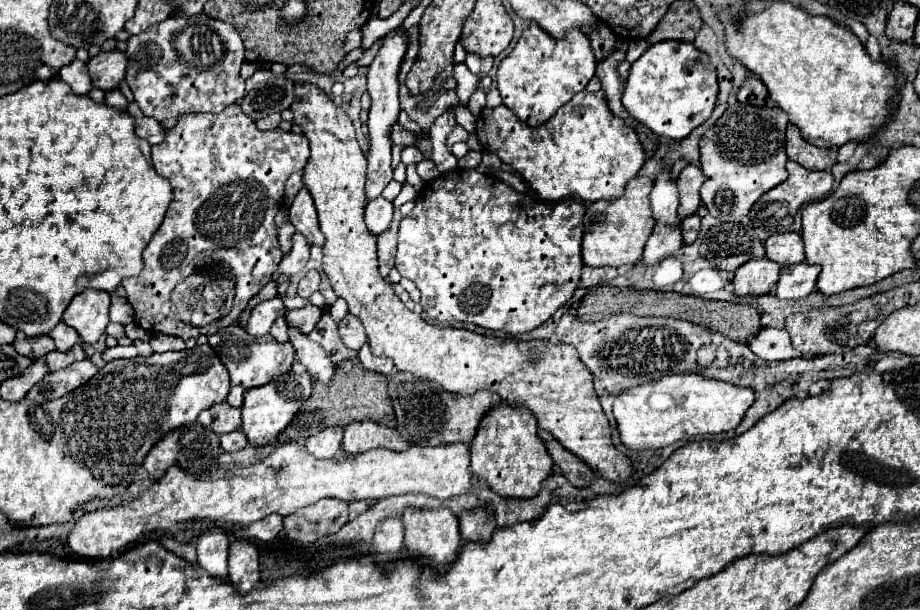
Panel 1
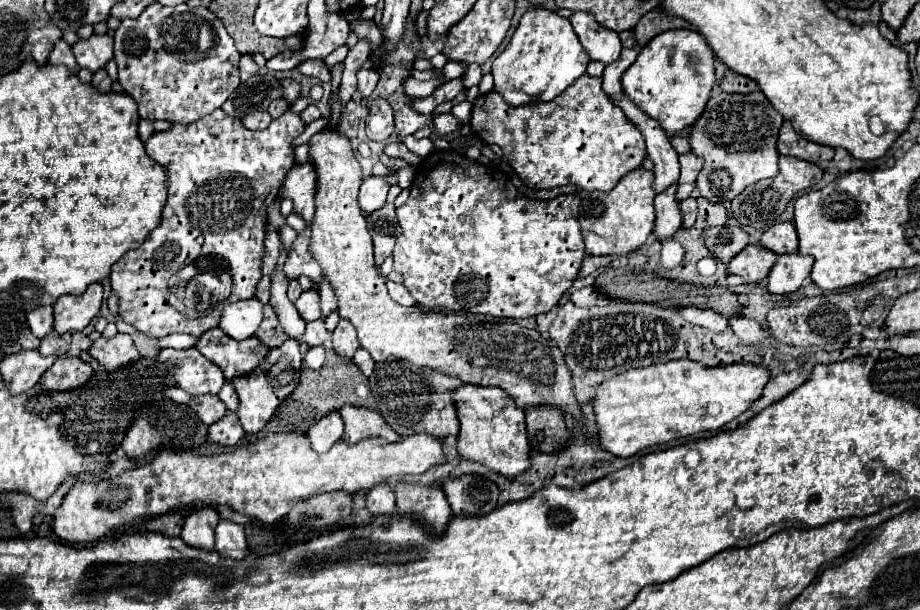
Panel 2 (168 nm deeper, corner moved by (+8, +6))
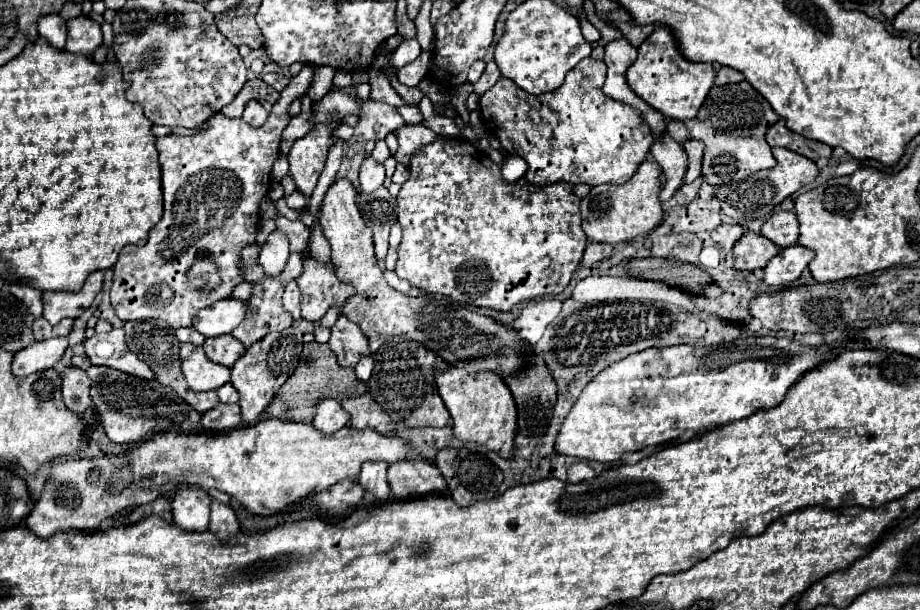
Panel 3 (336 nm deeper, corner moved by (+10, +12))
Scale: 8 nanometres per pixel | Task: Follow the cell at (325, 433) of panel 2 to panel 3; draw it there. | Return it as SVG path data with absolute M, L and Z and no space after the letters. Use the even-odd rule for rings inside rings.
M322 400L316 408L316 416L314 416L314 426L322 432L322 434L332 434L340 428L344 428L350 422L348 412L342 410L338 400Z

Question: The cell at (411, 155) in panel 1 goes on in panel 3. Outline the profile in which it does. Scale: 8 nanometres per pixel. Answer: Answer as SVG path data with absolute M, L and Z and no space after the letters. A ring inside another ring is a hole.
M422 124L402 126L396 130L396 136L398 136L398 150L392 156L396 158L396 162L406 164L406 166L410 164L410 160L416 152L420 152L426 144L434 142L434 138L436 138L436 134Z

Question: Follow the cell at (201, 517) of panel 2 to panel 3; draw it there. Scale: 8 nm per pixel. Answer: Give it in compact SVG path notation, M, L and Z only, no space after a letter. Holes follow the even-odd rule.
M196 488L180 490L172 500L174 524L186 532L208 530L210 524L210 502L212 498L206 492L196 492Z

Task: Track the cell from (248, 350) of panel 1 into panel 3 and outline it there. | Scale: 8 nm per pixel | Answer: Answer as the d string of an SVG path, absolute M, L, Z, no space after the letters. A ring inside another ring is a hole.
M224 334L224 336L216 336L216 338L206 338L206 342L202 344L206 356L216 362L216 364L224 364L224 366L232 366L238 358L244 356L246 348L244 344L234 338L232 334Z

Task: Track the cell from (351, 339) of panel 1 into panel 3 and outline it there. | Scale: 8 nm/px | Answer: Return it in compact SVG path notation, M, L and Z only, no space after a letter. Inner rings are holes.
M340 316L332 326L332 336L328 344L332 352L338 356L338 364L342 366L356 366L360 356L370 354L366 336L346 316Z

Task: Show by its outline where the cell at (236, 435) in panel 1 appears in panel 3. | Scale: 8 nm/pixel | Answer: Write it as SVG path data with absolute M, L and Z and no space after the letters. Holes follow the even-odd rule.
M218 404L216 408L202 414L202 428L210 432L228 432L238 428L242 422L238 404Z

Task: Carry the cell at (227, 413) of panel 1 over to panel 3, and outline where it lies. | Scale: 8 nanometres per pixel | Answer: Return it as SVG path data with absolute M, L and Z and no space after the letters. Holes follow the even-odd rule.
M126 322L124 324L124 332L126 332L126 342L128 348L138 354L140 360L148 362L148 366L152 366L152 370L158 374L158 380L166 386L170 386L172 390L176 390L180 394L180 398L184 398L184 402L188 402L190 406L194 406L198 412L208 412L212 410L212 406L218 404L218 394L214 390L208 392L194 392L186 386L182 370L180 370L180 356L178 356L178 346L180 342L176 340L176 336L172 334L172 330L164 324L154 324L154 322Z

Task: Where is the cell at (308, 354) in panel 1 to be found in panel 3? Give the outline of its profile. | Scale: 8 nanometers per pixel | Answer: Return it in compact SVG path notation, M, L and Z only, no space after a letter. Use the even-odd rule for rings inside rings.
M280 230L272 232L268 236L268 240L262 244L260 258L258 258L258 262L264 268L266 276L272 276L272 278L280 276L282 270L284 270L284 266L286 266L288 254L290 252L288 252L288 240L286 240L286 236Z

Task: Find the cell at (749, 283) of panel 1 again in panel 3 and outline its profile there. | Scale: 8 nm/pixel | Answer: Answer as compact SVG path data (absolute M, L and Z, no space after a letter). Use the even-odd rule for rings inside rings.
M746 232L734 246L734 268L754 272L758 268L764 268L778 252L780 248L762 234Z

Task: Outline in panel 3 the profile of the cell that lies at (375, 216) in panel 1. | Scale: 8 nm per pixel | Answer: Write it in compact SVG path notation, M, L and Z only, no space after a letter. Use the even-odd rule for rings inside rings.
M368 156L360 166L360 192L372 194L382 186L384 178L384 166Z

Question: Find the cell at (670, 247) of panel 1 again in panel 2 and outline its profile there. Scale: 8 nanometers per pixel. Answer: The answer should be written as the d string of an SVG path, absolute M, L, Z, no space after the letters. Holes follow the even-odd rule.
M676 184L666 188L666 192L658 194L654 200L654 206L656 206L654 234L656 234L656 238L670 238L682 226L682 214L680 214L674 192L676 192Z

